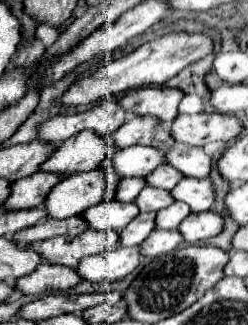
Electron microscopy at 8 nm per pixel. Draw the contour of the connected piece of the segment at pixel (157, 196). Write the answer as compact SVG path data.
M143 188L139 196L133 200L141 212L159 212L173 204L173 198L167 190L155 190L155 188Z

